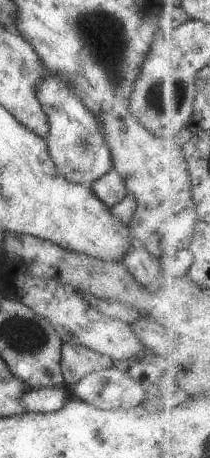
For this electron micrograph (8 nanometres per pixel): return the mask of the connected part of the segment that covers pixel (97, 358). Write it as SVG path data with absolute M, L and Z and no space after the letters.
M63 345L61 371L65 389L89 372L112 365L112 359L85 346Z

